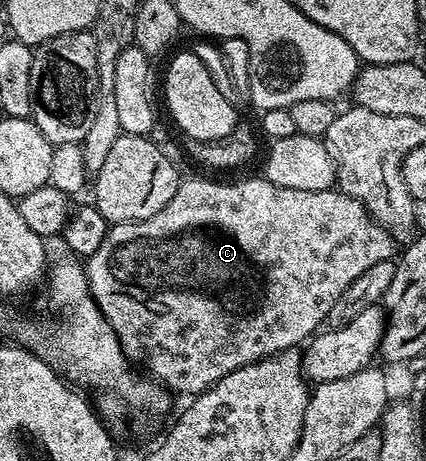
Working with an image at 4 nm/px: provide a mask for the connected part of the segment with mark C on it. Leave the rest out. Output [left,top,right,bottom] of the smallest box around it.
[84,178,395,398]

